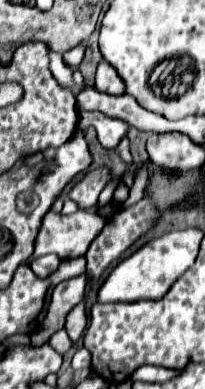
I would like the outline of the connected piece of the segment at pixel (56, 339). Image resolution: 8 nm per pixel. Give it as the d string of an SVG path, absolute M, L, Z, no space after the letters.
M62 328L62 330L58 330L56 334L52 334L52 336L50 336L50 346L52 346L56 352L64 354L64 352L68 352L68 350L74 346L74 342L68 338L66 330Z

